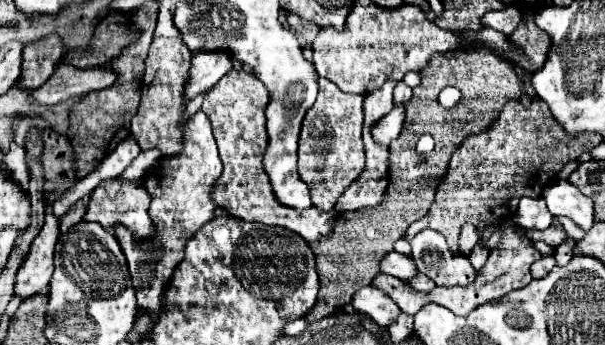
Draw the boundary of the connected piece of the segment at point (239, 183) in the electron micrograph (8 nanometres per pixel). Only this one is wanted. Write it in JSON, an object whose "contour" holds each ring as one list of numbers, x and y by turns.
{"contour":[[238,68,226,72,220,78,220,82,206,94,202,112,212,122,214,138,220,150,220,160,224,164,224,172,216,182,212,198,218,202,220,208,226,208,234,218,284,226,300,234,306,242,318,242,320,238,332,234,334,212,324,214,324,210,318,210,316,206,310,206,310,210,294,210,290,206,282,206,278,198,274,198,266,170,262,170,262,154,266,152,268,146,264,116,266,104,268,104,266,86,254,74]]}

